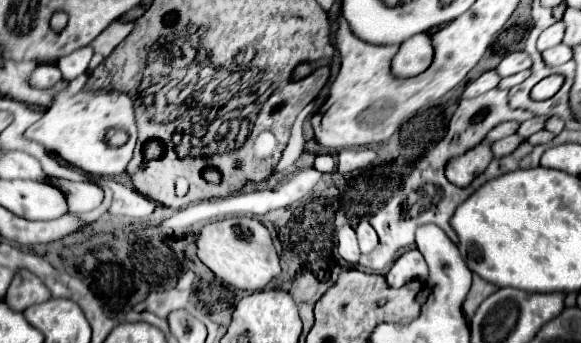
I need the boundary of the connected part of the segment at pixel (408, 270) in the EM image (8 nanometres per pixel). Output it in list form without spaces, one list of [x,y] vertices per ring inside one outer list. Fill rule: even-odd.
[[[417,249],[404,253],[386,274],[386,280],[392,288],[400,288],[412,280],[424,282],[426,278],[428,278],[428,266]]]

